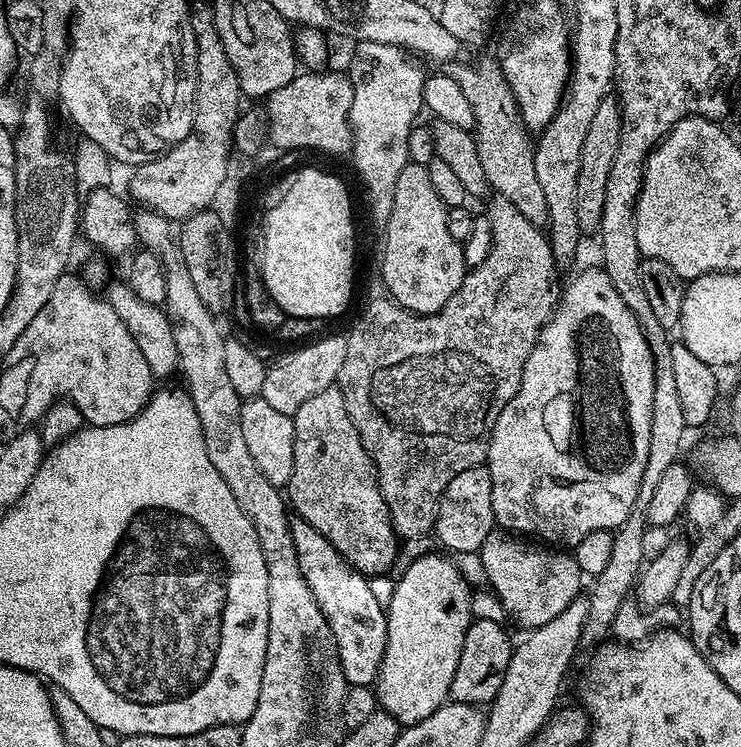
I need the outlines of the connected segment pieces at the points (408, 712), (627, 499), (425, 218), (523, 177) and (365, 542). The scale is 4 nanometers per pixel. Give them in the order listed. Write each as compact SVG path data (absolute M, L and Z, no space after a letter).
M444 556L418 557L401 576L398 576L393 598L386 608L386 650L382 666L376 675L374 691L379 707L389 712L402 726L417 724L430 718L430 714L434 714L434 710L438 710L449 699L450 682L454 682L454 670L458 670L458 658L462 658L462 642L473 621L473 589L464 580L457 561Z
M599 267L574 277L563 289L560 302L556 305L556 311L549 318L547 326L540 331L536 348L530 354L530 358L526 358L518 394L514 394L514 398L506 402L502 414L498 414L498 422L494 422L492 441L488 444L486 467L488 473L492 475L492 505L496 515L496 524L513 534L539 538L552 546L580 544L584 536L604 532L607 528L617 530L622 527L638 498L638 490L642 486L642 474L646 470L646 460L650 454L655 381L656 364L652 361L650 346L646 342L642 326L630 310L630 306L622 300L622 294L614 288L610 278Z
M409 163L398 174L398 182L394 182L394 210L390 210L390 218L384 232L384 257L380 260L380 276L388 287L387 295L409 312L418 316L432 316L462 286L464 275L470 271L464 260L464 245L450 234L448 207L438 198L438 193L430 183L430 170L426 164Z
M492 58L480 60L477 64L460 63L449 63L446 72L462 86L462 92L474 106L478 158L482 158L482 168L486 170L491 191L513 203L529 222L534 222L536 228L543 229L548 224L548 206L535 169L534 136L520 117L514 94L500 68L500 61Z
M339 386L322 390L322 394L314 394L302 406L298 406L292 417L294 426L294 470L290 482L286 486L286 496L290 501L290 508L299 519L310 522L318 534L322 534L344 555L344 559L367 577L383 576L391 573L392 563L396 560L396 543L398 537L388 503L385 502L376 481L376 467L368 451L362 446L362 438L354 426L348 413L346 398Z

